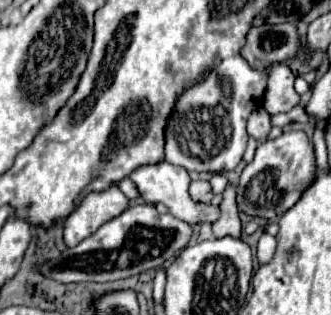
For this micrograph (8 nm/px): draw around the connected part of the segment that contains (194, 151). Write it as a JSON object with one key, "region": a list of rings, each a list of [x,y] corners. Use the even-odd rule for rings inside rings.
{"region":[[[241,56],[223,58],[201,84],[179,96],[175,114],[171,114],[171,122],[167,124],[165,160],[189,172],[233,170],[247,148],[247,118],[261,106],[265,88],[267,74],[263,70],[251,70]]]}

